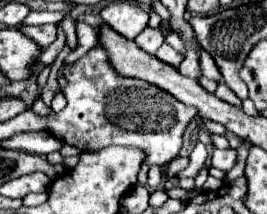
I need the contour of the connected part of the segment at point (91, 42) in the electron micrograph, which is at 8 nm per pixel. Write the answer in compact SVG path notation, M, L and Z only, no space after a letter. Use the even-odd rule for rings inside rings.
M76 21L76 33L78 33L78 49L72 51L72 53L66 57L64 65L74 63L82 53L86 53L88 49L92 49L92 47L98 45L98 33L96 33L96 29L92 29L88 23Z

